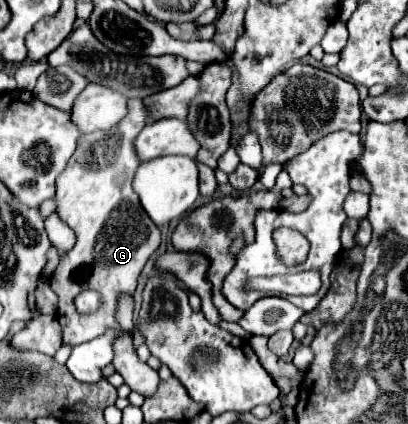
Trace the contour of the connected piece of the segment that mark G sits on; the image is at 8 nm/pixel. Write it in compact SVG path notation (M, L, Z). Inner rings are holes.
M132 98L128 102L126 118L110 132L90 132L80 136L78 148L70 158L66 170L56 180L58 216L74 230L76 246L60 260L50 282L60 298L58 322L62 327L62 340L66 346L78 346L102 336L106 330L114 330L118 336L114 340L114 368L130 386L130 390L152 396L158 388L158 372L136 356L132 334L126 334L116 320L118 296L134 294L138 286L138 276L144 264L160 246L160 230L144 212L134 188L132 178L140 166L140 158L134 150L134 140L138 132L146 126L148 108L142 100ZM82 290L96 290L102 296L102 308L96 314L80 316L74 308L74 298Z

